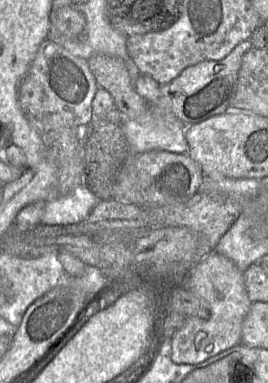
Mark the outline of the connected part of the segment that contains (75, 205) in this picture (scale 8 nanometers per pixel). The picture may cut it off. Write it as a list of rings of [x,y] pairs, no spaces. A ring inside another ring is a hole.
[[[82,183],[71,194],[46,202],[40,224],[66,229],[85,220],[98,201],[98,197]]]

